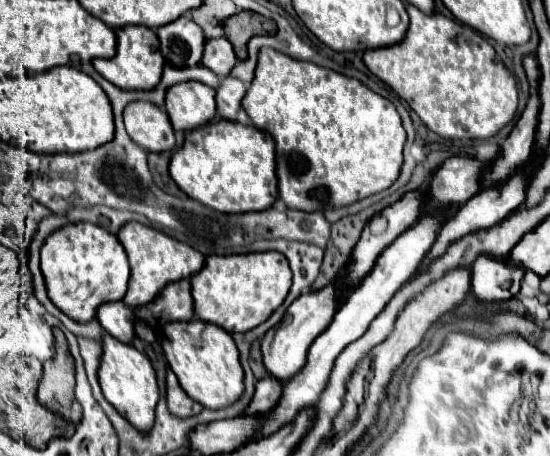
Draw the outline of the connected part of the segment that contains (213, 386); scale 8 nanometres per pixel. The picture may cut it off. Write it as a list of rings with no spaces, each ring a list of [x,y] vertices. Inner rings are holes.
[[[199,319],[169,323],[163,331],[163,351],[171,371],[177,375],[183,391],[205,409],[225,409],[233,405],[245,391],[243,367],[233,337],[213,325]]]

